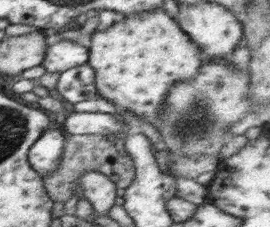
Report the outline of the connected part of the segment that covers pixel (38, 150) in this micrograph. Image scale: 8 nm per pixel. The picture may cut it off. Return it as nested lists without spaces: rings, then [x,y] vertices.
[[[52,125],[39,136],[28,151],[31,167],[42,177],[60,167],[65,143],[61,132]]]

